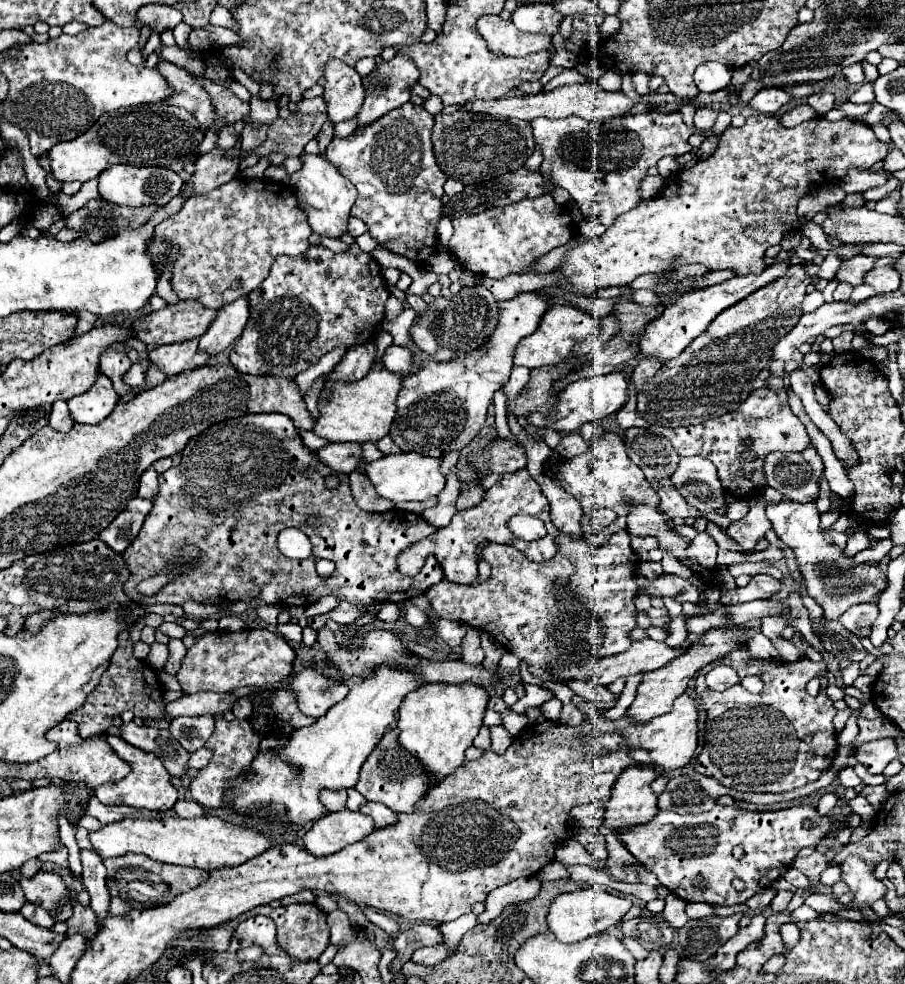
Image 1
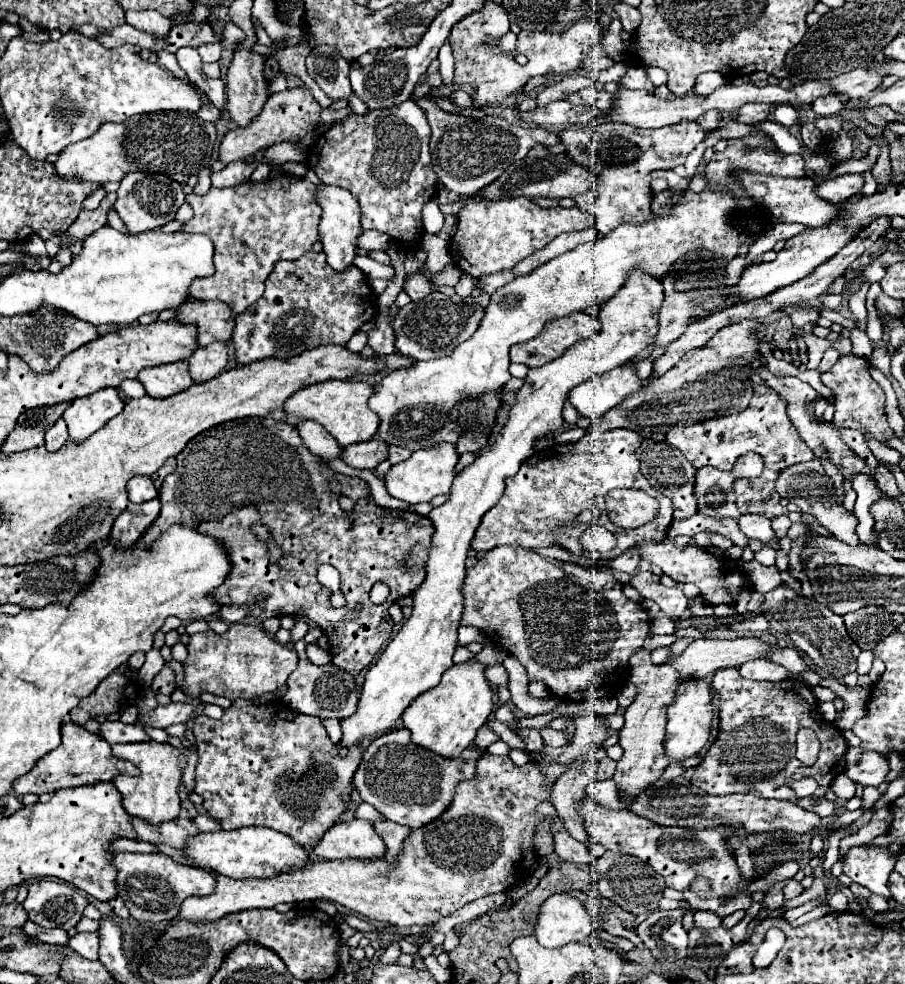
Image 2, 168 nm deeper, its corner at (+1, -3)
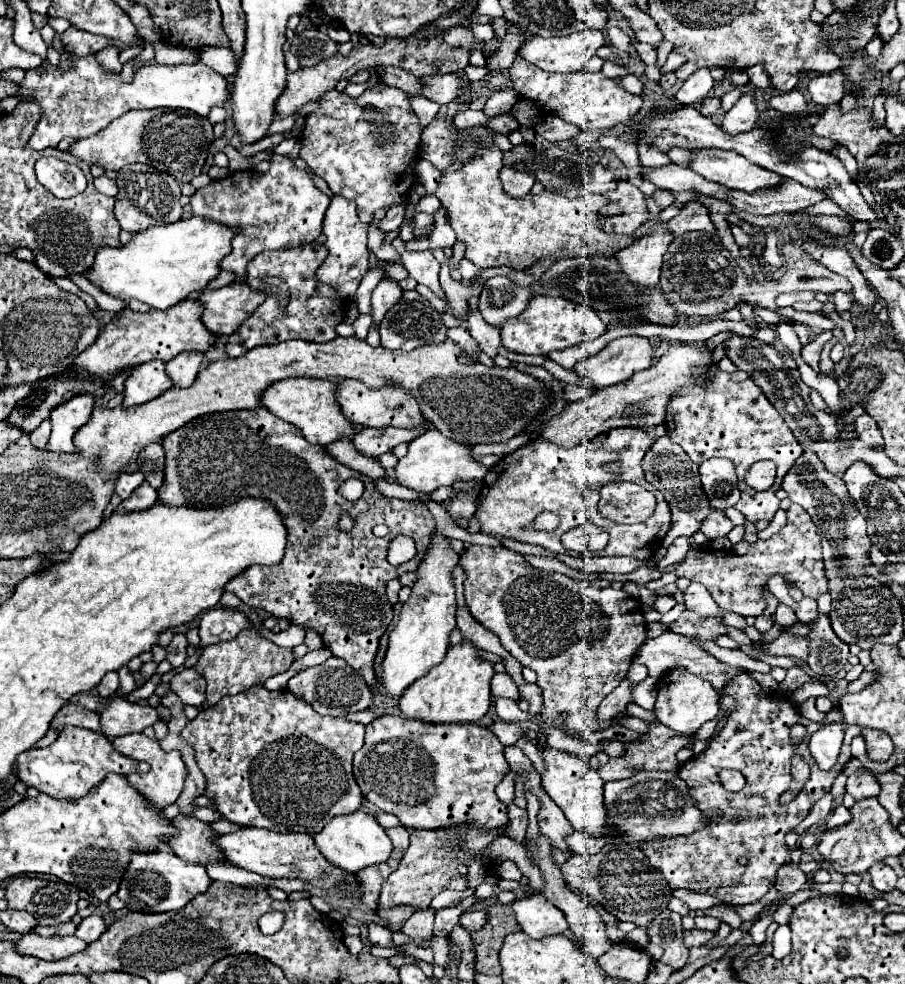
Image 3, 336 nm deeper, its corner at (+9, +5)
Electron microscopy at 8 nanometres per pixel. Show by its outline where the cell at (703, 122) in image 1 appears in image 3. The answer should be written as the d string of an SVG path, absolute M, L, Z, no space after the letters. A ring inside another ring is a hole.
M708 96L700 102L700 114L704 114L704 116L712 116L718 110L720 110L720 98L716 98L716 96Z

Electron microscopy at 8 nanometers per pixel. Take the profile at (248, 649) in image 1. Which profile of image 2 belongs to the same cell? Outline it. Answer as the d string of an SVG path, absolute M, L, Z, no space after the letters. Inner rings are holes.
M230 624L228 632L224 634L216 634L216 632L202 632L202 634L194 634L190 636L188 642L188 658L184 662L184 686L182 692L188 698L200 698L200 694L210 692L216 696L224 696L228 700L236 700L236 698L256 698L264 692L276 692L280 690L288 676L294 672L294 668L298 666L298 656L292 648L282 646L280 642L276 642L268 632L264 632L258 626L250 626L250 624Z

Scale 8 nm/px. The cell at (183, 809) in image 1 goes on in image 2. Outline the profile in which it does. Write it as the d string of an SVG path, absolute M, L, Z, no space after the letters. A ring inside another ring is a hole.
M198 814L196 818L192 818L192 822L198 826L200 832L214 832L214 830L220 830L220 824L218 824L214 818L206 816L206 814Z

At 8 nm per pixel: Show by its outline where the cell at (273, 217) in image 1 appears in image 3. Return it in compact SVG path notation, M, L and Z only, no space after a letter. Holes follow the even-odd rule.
M274 154L266 174L254 170L234 172L200 188L190 198L190 204L194 216L242 228L232 240L232 252L220 266L222 270L234 272L240 280L246 280L246 266L256 254L264 250L290 250L314 242L322 234L322 220L330 198L322 194L312 178L304 170L298 170L290 158Z

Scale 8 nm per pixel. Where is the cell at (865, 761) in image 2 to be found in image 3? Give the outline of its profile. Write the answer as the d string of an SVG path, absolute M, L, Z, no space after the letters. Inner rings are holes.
M856 772L856 774L848 776L846 792L848 792L854 800L876 798L876 796L880 794L880 784L878 784L878 780L874 778L872 772Z

